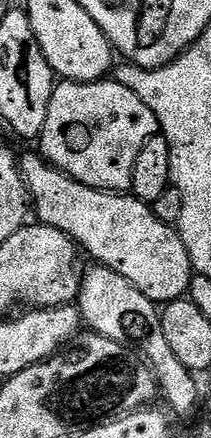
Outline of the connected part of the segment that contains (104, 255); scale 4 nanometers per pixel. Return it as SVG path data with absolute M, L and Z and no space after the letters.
M38 153L22 155L19 158L19 171L27 184L30 205L40 223L52 226L71 237L72 242L80 251L92 254L94 261L100 266L108 266L113 272L125 276L137 292L141 292L150 302L166 304L176 302L184 297L191 283L193 267L189 260L189 252L181 240L178 229L174 225L161 221L155 215L154 209L140 198L127 192L112 192L110 190L94 190L67 174L55 169L50 162L44 160Z

